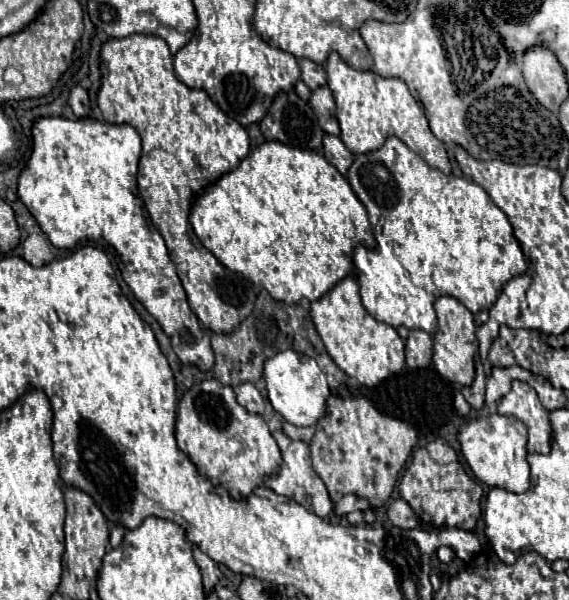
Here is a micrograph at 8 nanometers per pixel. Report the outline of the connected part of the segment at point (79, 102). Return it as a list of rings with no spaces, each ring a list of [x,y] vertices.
[[[73,86],[71,92],[69,92],[69,106],[71,106],[71,110],[73,110],[73,114],[77,118],[87,116],[89,114],[89,96],[87,96],[87,90],[81,88],[81,86]]]

